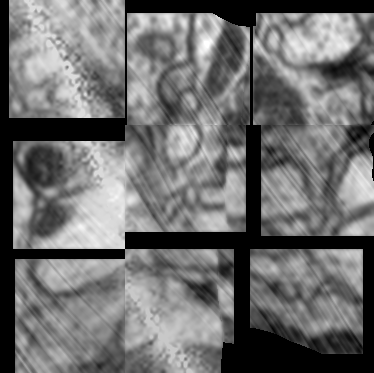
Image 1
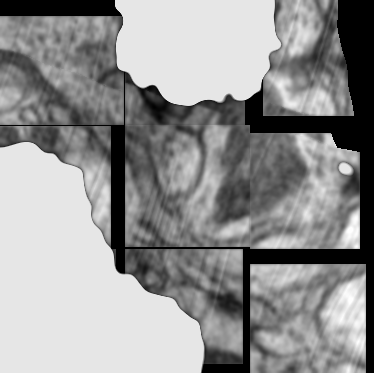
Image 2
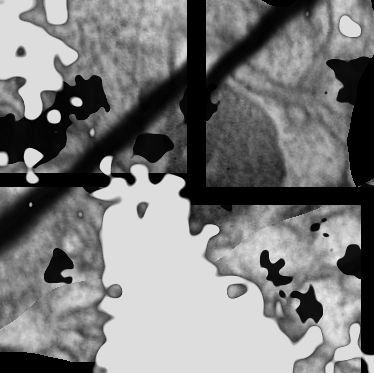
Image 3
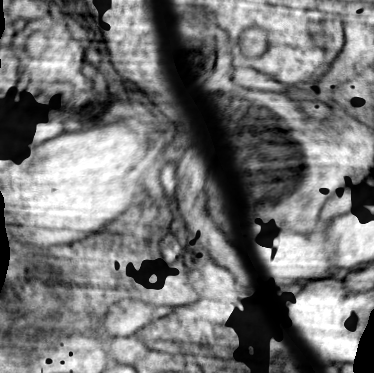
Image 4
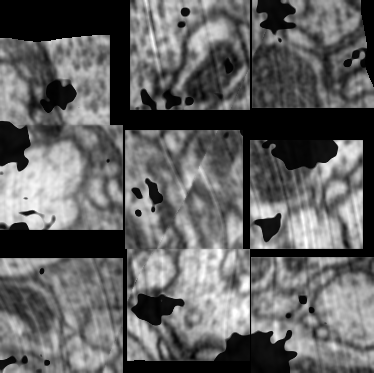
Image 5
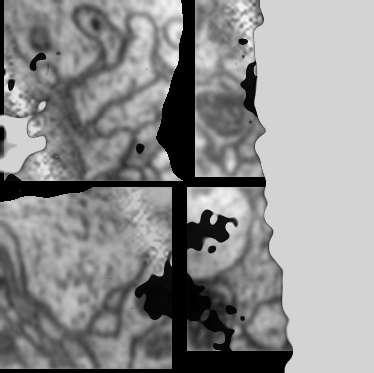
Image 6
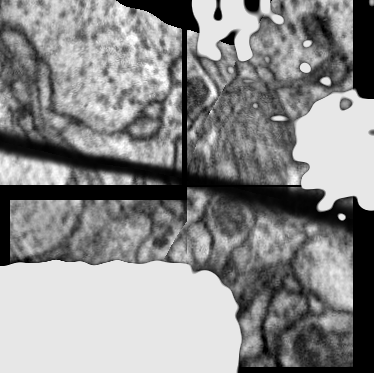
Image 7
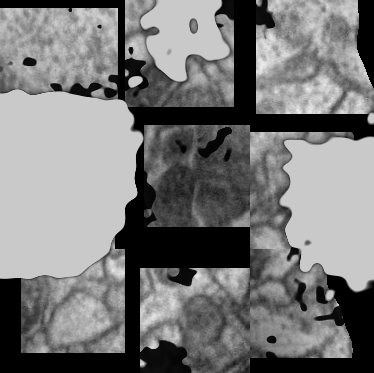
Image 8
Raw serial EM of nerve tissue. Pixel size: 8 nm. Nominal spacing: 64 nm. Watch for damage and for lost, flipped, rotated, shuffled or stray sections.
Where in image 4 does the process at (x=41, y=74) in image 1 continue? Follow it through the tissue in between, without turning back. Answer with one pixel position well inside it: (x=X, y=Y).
(x=35, y=44)

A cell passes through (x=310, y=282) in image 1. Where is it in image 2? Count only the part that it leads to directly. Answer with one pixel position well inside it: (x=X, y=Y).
(x=300, y=334)

